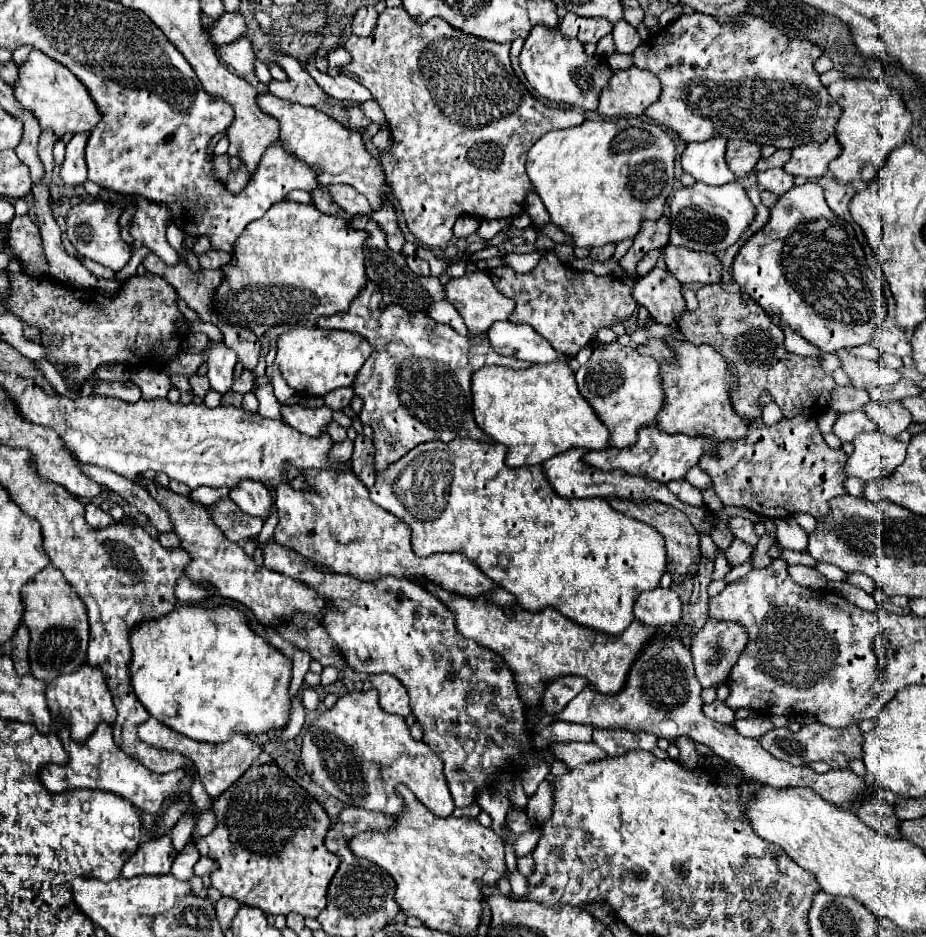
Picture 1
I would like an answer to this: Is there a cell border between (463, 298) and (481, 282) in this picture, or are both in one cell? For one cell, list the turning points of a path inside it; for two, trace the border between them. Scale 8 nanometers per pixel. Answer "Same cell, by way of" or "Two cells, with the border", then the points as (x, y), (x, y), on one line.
Same cell, by way of (472, 289)

